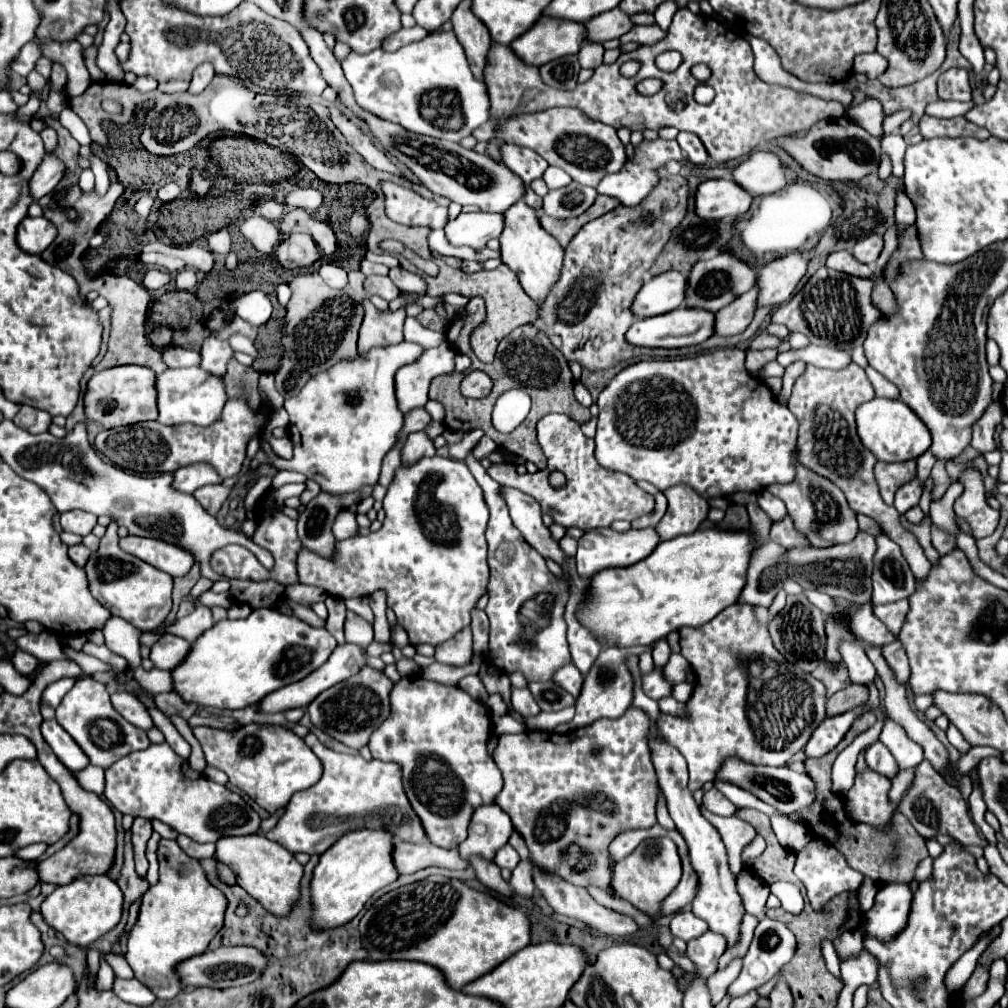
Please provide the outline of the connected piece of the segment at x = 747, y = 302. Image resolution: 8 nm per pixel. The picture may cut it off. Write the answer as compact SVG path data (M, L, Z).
M757 287L739 295L733 303L729 303L729 307L719 309L715 313L715 323L713 323L715 335L731 337L731 335L743 333L747 329L747 325L751 323L753 313L757 309L755 299L757 299Z

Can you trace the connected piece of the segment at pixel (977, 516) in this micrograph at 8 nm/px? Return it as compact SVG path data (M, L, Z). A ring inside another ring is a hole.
M973 465L965 467L959 477L959 483L963 485L963 493L955 501L955 513L969 523L975 539L979 539L979 535L993 533L999 523L999 511L991 509L985 499L981 471Z

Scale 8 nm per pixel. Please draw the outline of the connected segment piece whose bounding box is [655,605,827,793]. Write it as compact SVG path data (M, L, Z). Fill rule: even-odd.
M729 605L725 611L701 627L683 627L681 655L695 671L695 691L685 703L687 715L673 717L661 713L655 723L657 739L673 745L685 757L689 765L689 791L697 791L705 781L711 781L721 759L737 755L749 763L761 765L785 765L811 737L815 727L825 717L825 687L811 673L803 673L793 667L773 647L767 631L769 613L765 607L753 605Z

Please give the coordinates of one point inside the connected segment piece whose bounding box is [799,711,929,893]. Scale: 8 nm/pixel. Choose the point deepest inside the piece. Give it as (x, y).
(866, 849)

